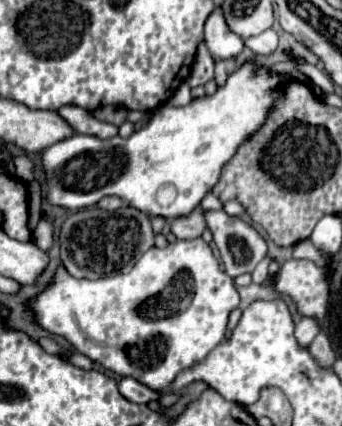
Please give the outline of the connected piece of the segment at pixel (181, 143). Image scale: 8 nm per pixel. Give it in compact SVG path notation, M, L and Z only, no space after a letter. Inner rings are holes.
M247 60L233 74L229 74L227 82L219 86L215 94L195 98L183 108L175 108L169 104L161 106L159 112L153 112L151 120L129 138L113 136L101 140L95 136L73 134L43 150L41 164L49 184L47 198L55 206L81 210L87 206L95 206L103 196L119 196L129 206L149 216L161 216L167 220L189 216L201 204L205 194L211 192L213 186L219 182L223 166L233 158L237 148L265 124L275 98L283 94L285 82L285 76L271 72L267 66L261 66L253 60Z

